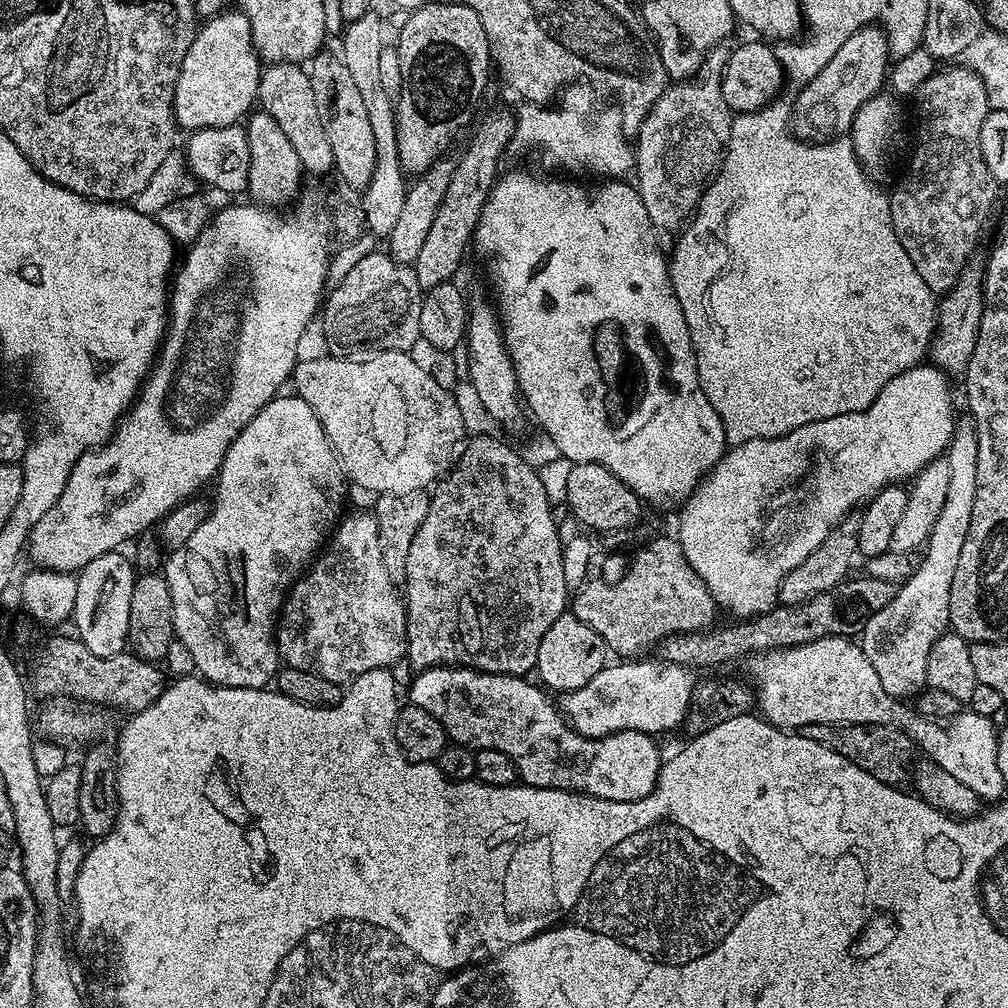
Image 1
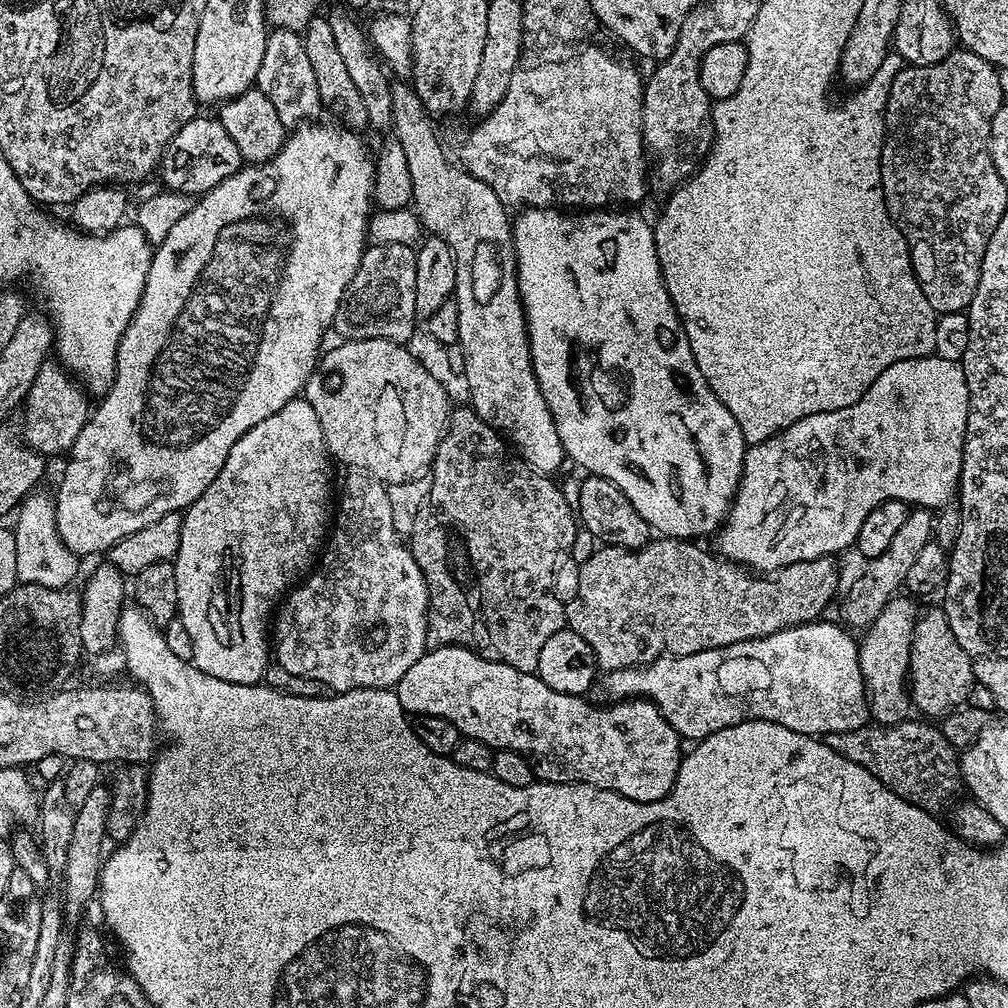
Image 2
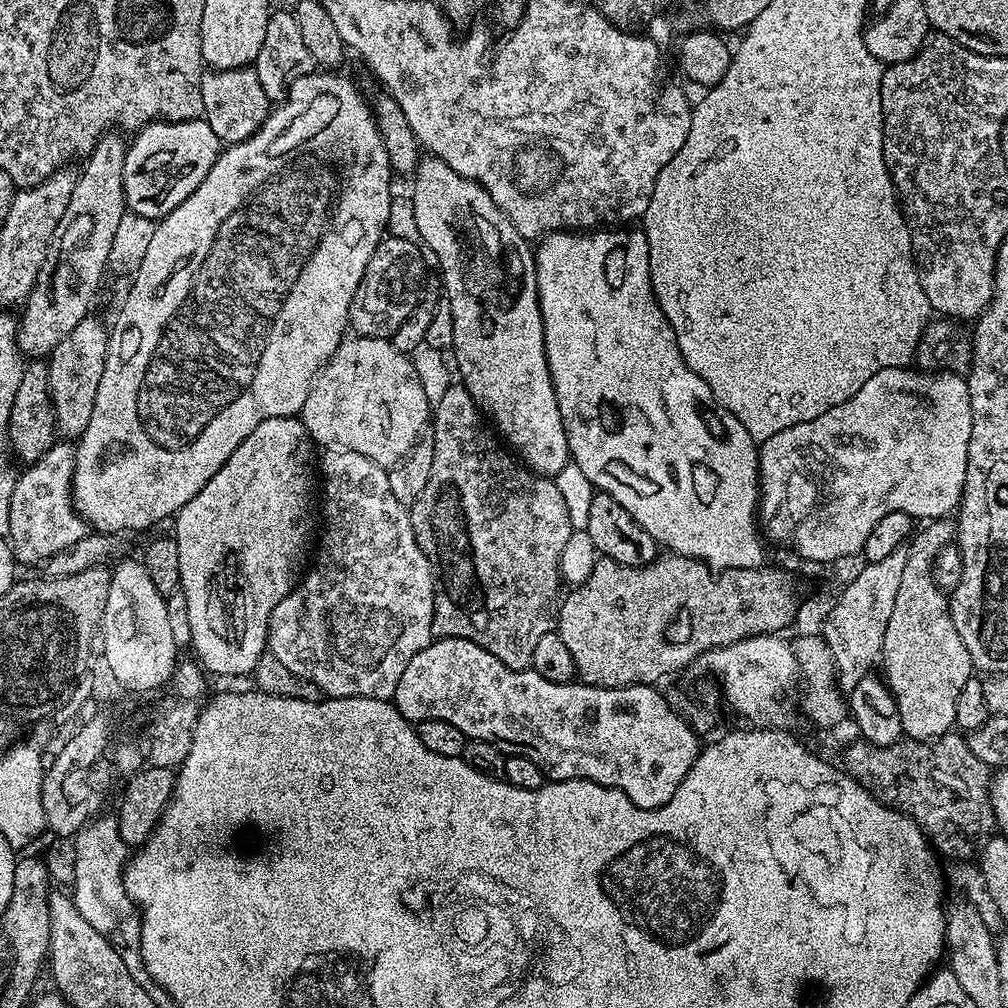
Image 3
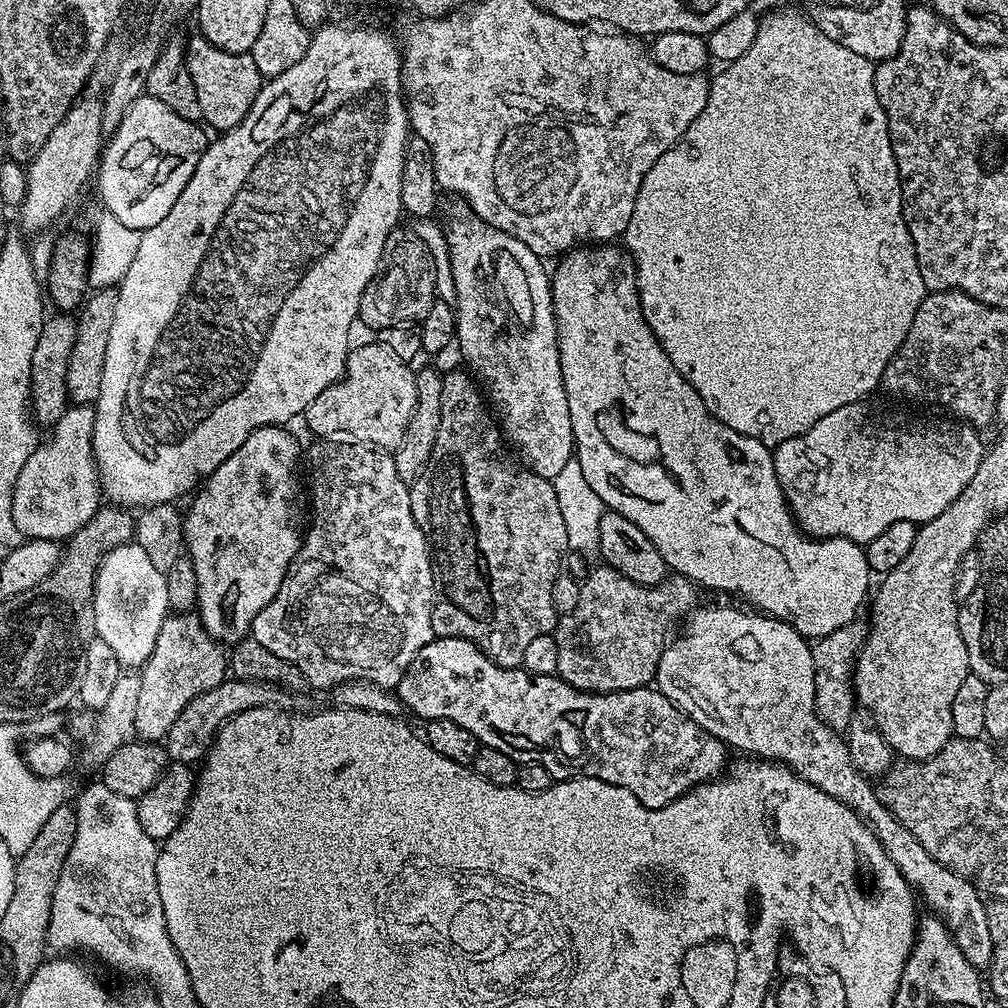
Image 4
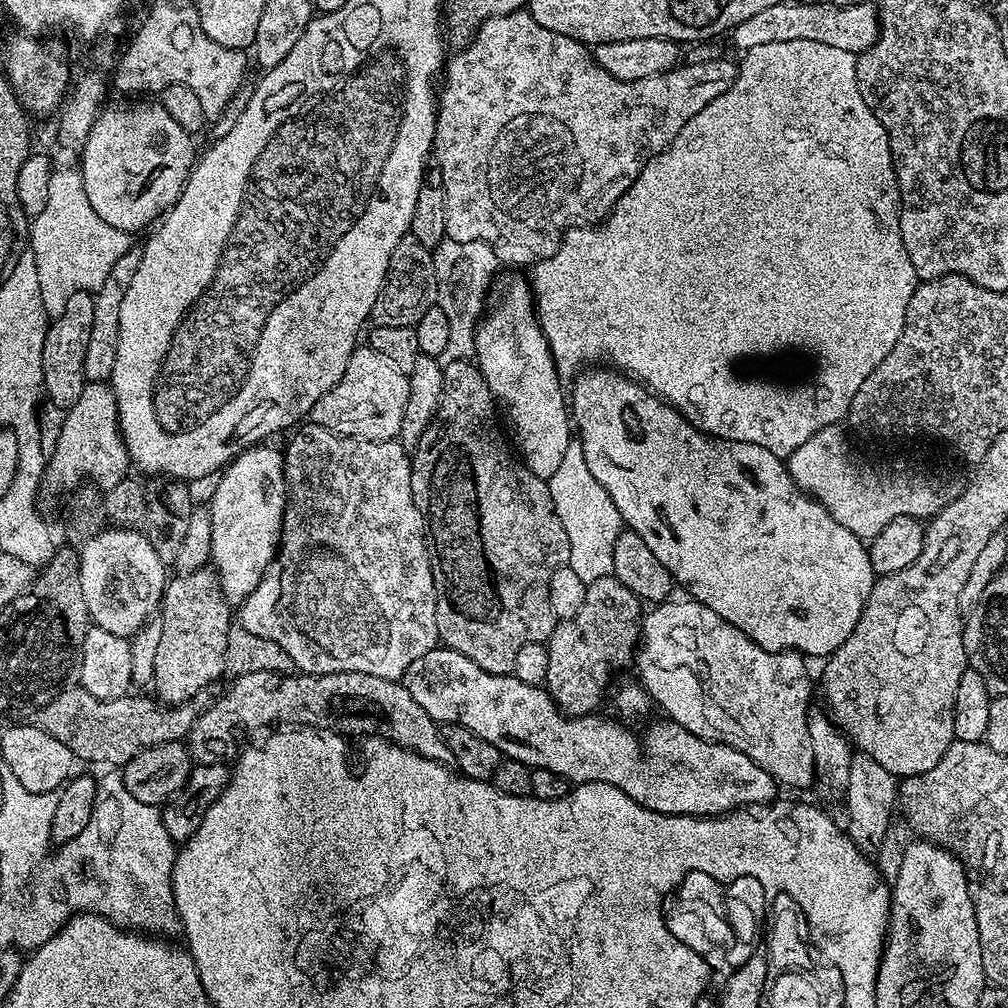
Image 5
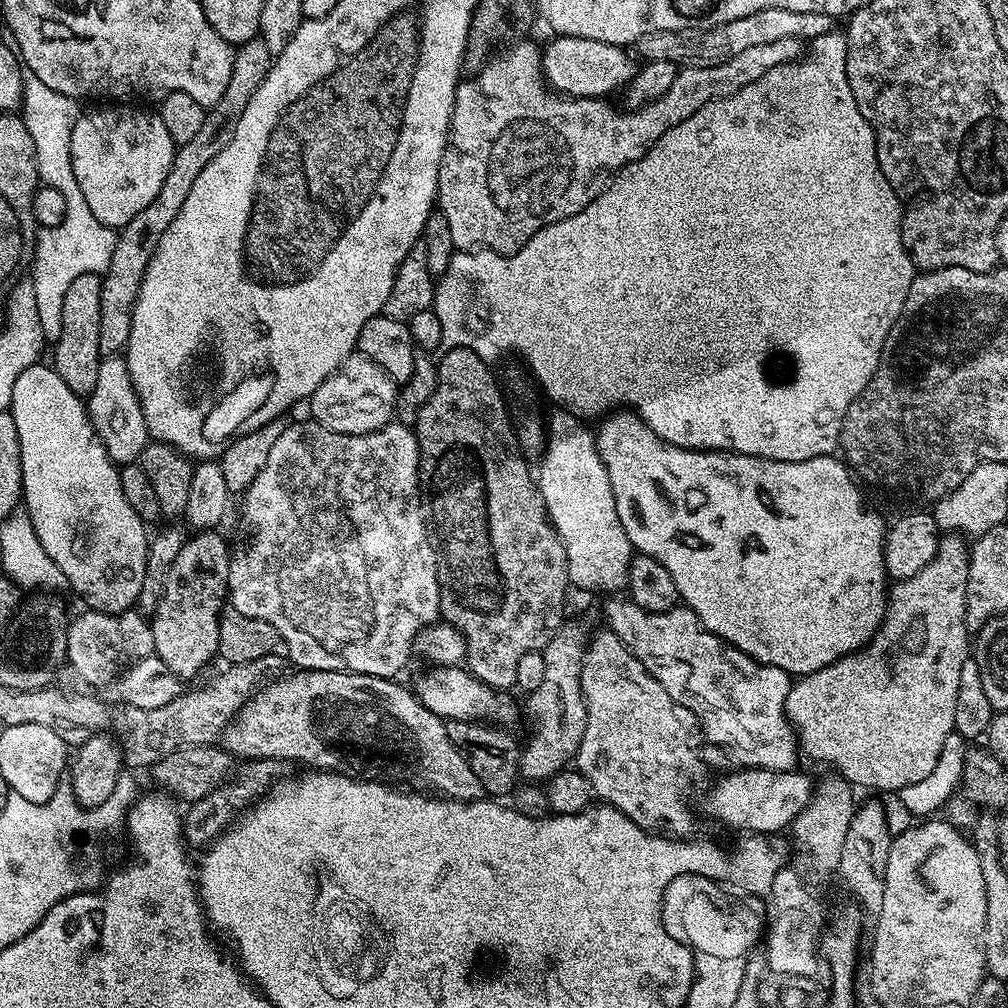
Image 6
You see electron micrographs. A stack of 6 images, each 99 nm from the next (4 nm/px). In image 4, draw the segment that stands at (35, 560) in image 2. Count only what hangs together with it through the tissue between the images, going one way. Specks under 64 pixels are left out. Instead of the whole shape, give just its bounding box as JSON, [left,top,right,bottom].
[14,406,102,541]

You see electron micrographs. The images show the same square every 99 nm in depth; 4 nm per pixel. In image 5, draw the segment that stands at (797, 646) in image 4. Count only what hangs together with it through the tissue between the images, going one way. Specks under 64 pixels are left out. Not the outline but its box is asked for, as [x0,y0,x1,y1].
[635,599,816,788]

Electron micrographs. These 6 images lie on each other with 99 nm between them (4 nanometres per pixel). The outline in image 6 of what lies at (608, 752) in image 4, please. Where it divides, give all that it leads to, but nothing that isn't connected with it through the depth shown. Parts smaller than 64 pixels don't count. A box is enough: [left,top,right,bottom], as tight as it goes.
[414,666,814,834]

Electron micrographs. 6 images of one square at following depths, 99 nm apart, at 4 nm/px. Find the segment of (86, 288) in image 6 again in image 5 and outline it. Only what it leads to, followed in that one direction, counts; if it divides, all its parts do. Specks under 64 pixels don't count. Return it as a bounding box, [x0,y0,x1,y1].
[42,292,94,410]

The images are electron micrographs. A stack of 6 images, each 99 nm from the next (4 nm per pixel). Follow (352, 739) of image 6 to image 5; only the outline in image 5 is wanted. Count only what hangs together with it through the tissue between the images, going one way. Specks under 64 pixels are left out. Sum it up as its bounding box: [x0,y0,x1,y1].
[186,672,452,765]

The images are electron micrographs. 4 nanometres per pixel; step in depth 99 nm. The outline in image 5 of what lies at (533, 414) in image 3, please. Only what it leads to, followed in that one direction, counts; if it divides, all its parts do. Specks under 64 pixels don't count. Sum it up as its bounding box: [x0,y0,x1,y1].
[474,276,572,480]

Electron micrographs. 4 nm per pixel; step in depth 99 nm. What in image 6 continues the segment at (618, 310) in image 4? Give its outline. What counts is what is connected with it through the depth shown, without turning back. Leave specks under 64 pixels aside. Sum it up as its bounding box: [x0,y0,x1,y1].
[594,410,889,678]

